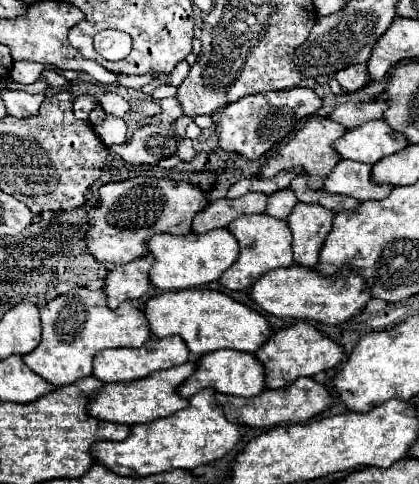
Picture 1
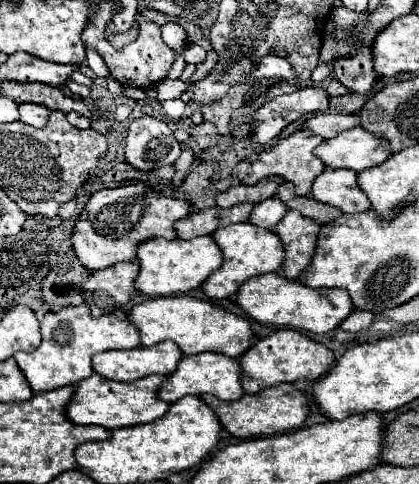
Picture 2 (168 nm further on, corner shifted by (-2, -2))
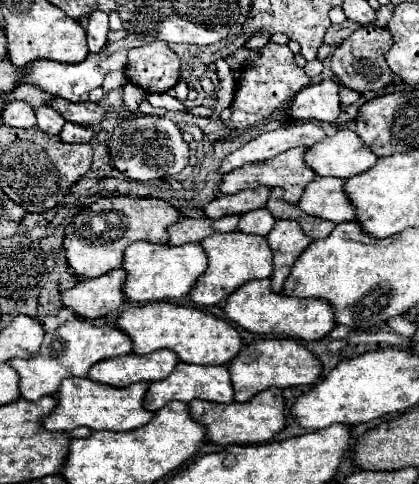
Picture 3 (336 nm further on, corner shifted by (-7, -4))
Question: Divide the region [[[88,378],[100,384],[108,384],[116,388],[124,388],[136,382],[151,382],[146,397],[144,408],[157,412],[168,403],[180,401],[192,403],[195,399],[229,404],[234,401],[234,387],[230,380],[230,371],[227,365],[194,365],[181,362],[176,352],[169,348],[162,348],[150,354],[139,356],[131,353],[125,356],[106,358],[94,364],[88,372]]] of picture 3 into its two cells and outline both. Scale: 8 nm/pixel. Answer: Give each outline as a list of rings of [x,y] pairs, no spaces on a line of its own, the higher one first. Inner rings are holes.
[[[162,348],[143,356],[131,353],[106,358],[94,364],[88,372],[88,378],[116,388],[124,388],[136,382],[152,383],[167,378],[180,361],[176,352],[169,348]]]
[[[178,362],[167,378],[150,384],[144,398],[144,408],[155,413],[173,401],[192,403],[195,399],[222,404],[234,401],[234,387],[227,365],[194,365]]]

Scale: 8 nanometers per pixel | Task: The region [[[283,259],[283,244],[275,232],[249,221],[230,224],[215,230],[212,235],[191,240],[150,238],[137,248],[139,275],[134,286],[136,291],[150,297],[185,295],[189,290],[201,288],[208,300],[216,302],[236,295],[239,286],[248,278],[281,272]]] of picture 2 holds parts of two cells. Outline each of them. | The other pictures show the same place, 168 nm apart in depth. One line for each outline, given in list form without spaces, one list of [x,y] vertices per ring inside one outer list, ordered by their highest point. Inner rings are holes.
[[[247,221],[221,227],[213,232],[212,238],[215,245],[221,250],[223,263],[205,279],[200,287],[208,300],[212,302],[236,295],[239,286],[248,278],[281,272],[280,266],[283,264],[284,249],[283,244],[280,243],[273,231],[264,230]]]
[[[212,235],[198,236],[191,240],[156,237],[145,240],[136,251],[139,275],[135,279],[136,291],[150,297],[185,295],[199,289],[205,279],[221,267],[223,257]]]

